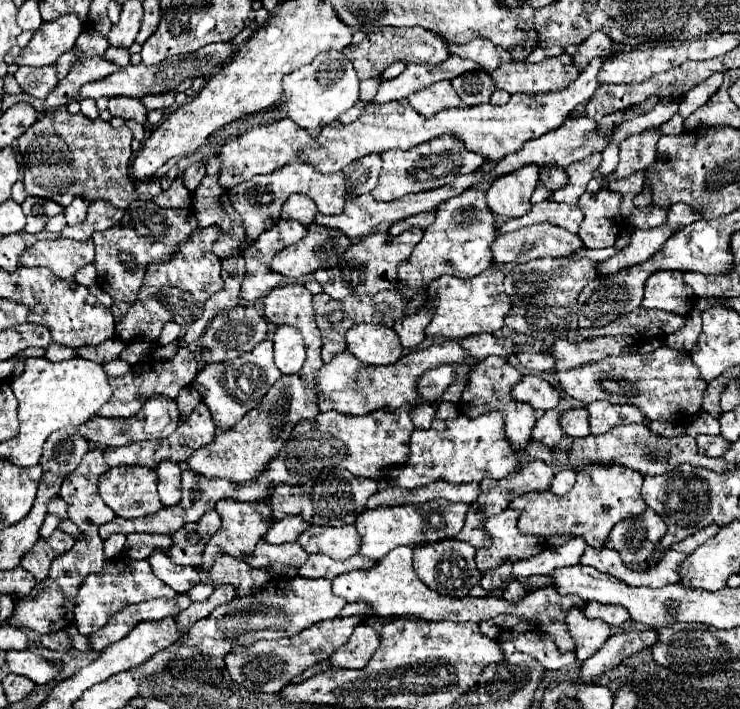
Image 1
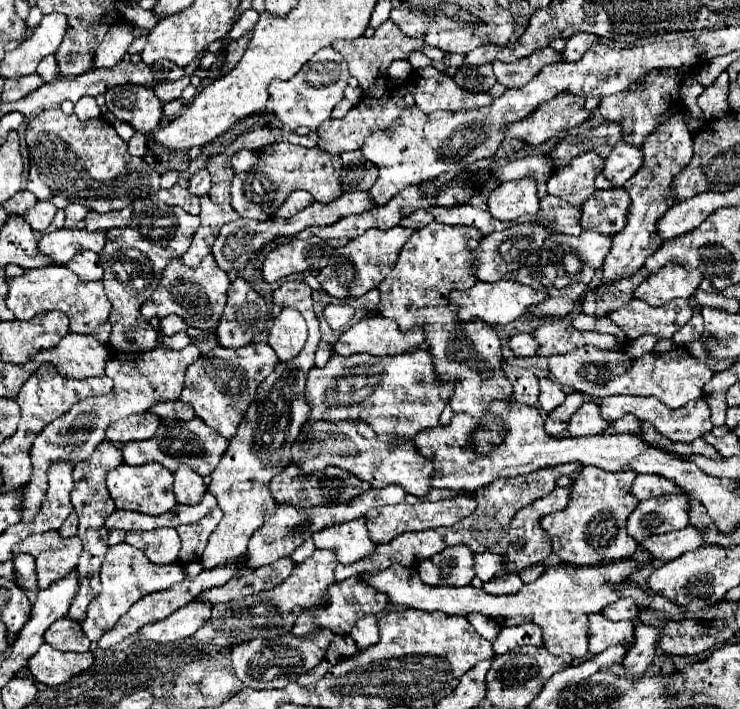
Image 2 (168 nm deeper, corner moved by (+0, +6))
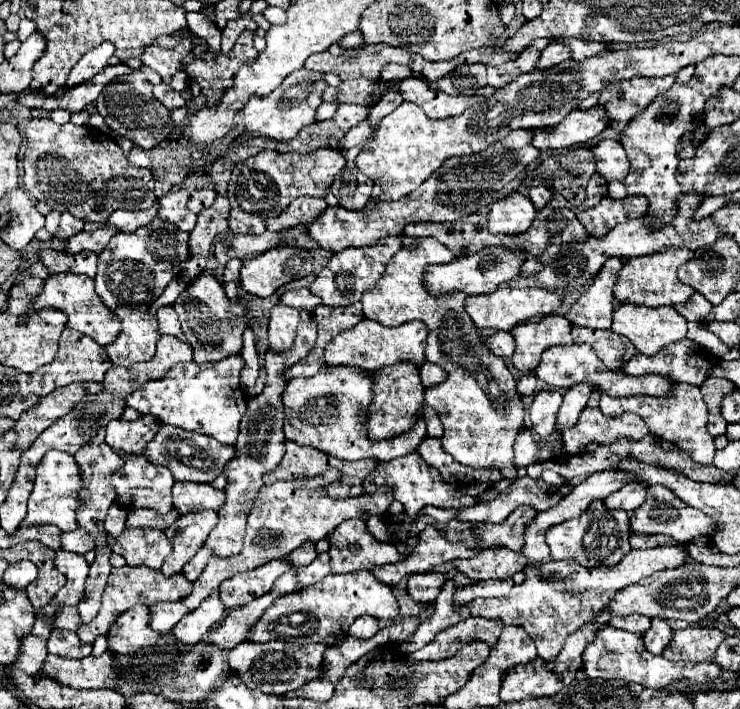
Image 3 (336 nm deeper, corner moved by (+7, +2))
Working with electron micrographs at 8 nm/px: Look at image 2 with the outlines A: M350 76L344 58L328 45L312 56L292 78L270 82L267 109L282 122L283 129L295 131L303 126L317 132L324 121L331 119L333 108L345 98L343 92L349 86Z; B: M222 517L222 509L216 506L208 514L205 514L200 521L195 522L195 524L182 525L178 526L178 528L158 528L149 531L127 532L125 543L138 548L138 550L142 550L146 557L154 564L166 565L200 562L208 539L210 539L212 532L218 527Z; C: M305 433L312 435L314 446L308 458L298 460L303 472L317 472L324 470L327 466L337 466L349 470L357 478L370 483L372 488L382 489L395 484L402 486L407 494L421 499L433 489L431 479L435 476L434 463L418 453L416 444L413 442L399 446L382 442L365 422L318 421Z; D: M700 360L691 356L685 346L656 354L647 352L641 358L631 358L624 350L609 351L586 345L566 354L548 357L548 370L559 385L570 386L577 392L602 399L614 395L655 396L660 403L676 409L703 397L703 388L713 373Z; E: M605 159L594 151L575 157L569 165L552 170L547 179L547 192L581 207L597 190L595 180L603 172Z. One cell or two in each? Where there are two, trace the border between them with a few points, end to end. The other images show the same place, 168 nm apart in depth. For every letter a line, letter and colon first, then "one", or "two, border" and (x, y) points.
A: one
B: two, border (175, 528), (180, 540), (177, 562)
C: one
D: one
E: one

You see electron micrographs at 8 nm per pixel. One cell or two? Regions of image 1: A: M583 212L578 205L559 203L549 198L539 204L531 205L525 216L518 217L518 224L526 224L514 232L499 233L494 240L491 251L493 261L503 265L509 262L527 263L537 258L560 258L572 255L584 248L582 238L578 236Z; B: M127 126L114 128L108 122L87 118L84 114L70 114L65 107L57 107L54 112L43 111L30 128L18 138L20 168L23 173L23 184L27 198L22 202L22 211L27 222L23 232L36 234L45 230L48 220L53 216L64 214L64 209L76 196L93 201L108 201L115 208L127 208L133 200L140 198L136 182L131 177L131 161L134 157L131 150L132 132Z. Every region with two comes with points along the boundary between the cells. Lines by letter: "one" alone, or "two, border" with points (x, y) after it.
A: two, border (526, 226), (535, 222), (549, 222), (561, 226), (571, 233), (577, 233)
B: two, border (27, 195), (49, 198), (64, 207)

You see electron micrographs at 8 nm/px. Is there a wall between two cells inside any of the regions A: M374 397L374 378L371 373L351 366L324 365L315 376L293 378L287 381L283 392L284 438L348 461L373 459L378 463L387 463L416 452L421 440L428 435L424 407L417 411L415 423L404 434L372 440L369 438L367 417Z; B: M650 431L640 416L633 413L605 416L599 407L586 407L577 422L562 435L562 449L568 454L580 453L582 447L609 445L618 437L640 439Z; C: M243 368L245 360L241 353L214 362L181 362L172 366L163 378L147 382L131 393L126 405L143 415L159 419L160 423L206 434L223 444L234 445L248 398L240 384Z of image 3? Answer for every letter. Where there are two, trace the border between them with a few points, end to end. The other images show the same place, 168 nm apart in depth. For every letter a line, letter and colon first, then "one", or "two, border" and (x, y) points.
A: one
B: one
C: one

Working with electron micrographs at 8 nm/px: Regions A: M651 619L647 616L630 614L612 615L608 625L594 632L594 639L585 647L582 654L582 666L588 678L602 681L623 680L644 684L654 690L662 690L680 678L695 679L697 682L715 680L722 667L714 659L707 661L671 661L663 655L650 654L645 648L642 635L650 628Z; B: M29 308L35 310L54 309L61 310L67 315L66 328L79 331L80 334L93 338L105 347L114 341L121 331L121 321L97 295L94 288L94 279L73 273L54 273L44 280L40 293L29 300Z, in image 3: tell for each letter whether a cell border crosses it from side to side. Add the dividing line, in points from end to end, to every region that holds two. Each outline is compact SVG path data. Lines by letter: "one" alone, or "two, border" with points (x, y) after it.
A: two, border (607, 625), (626, 629), (641, 635)
B: one

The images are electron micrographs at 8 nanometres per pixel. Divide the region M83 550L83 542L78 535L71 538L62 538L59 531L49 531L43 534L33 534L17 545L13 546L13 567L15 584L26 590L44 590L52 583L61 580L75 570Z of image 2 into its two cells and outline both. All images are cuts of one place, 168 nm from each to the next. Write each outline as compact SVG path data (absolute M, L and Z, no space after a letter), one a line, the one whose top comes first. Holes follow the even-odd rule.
M49 531L24 538L13 546L11 553L34 556L37 568L37 588L44 590L75 570L82 550L83 542L78 535L62 538L59 531Z
M31 554L13 555L15 584L26 590L37 588L37 568L34 556Z

